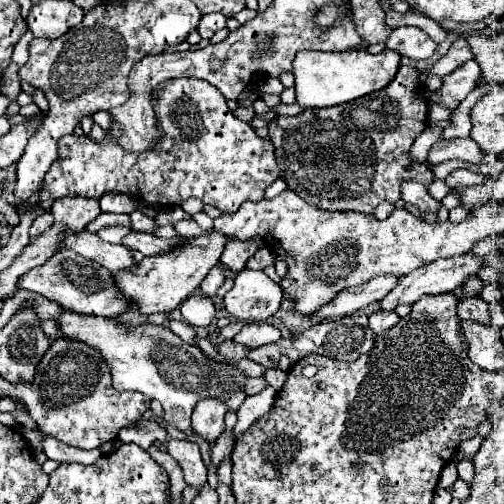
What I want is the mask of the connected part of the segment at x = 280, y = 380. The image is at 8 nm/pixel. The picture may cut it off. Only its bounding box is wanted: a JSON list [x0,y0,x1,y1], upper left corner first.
[264,368,286,392]

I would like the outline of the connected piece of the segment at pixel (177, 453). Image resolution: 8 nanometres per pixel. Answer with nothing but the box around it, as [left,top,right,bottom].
[166,440,206,486]

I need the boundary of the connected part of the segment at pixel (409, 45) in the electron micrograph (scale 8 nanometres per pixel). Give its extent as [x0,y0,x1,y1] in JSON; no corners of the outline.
[386,26,438,60]

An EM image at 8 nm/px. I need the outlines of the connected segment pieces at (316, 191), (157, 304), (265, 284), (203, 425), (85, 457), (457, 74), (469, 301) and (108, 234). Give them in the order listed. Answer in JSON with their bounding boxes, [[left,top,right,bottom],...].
[[268,66,434,214],[114,230,226,314],[224,268,282,322],[192,400,224,440],[44,436,102,464],[440,60,482,110],[458,296,492,324],[98,226,130,244]]

